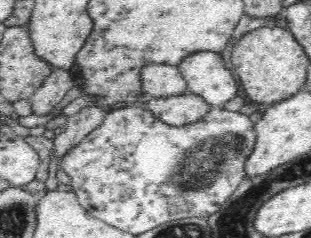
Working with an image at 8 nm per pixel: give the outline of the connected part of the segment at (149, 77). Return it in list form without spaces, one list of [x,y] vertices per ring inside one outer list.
[[[166,64],[142,68],[141,85],[143,92],[153,97],[171,97],[188,92],[187,83],[178,68]]]

